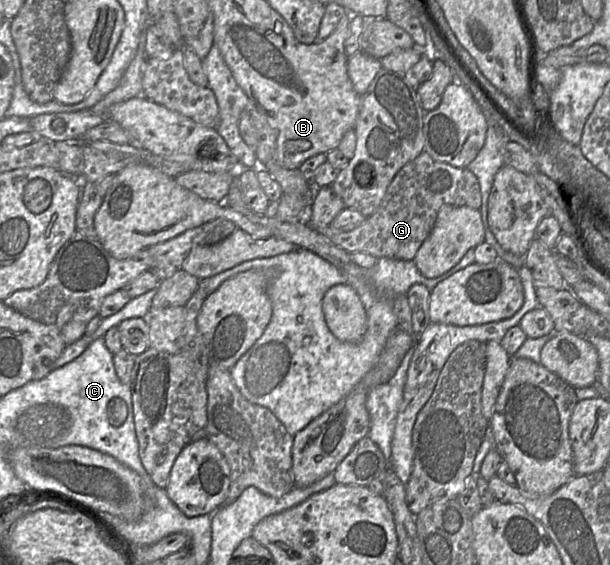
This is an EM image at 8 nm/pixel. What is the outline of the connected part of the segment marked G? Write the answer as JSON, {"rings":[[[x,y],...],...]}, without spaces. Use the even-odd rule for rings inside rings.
{"rings":[[[423,151],[399,170],[378,209],[359,227],[348,232],[333,231],[329,226],[315,229],[348,253],[362,252],[376,258],[413,260],[431,232],[443,205],[479,209],[481,203],[480,183],[474,173],[468,168],[458,168],[437,161]]]}

